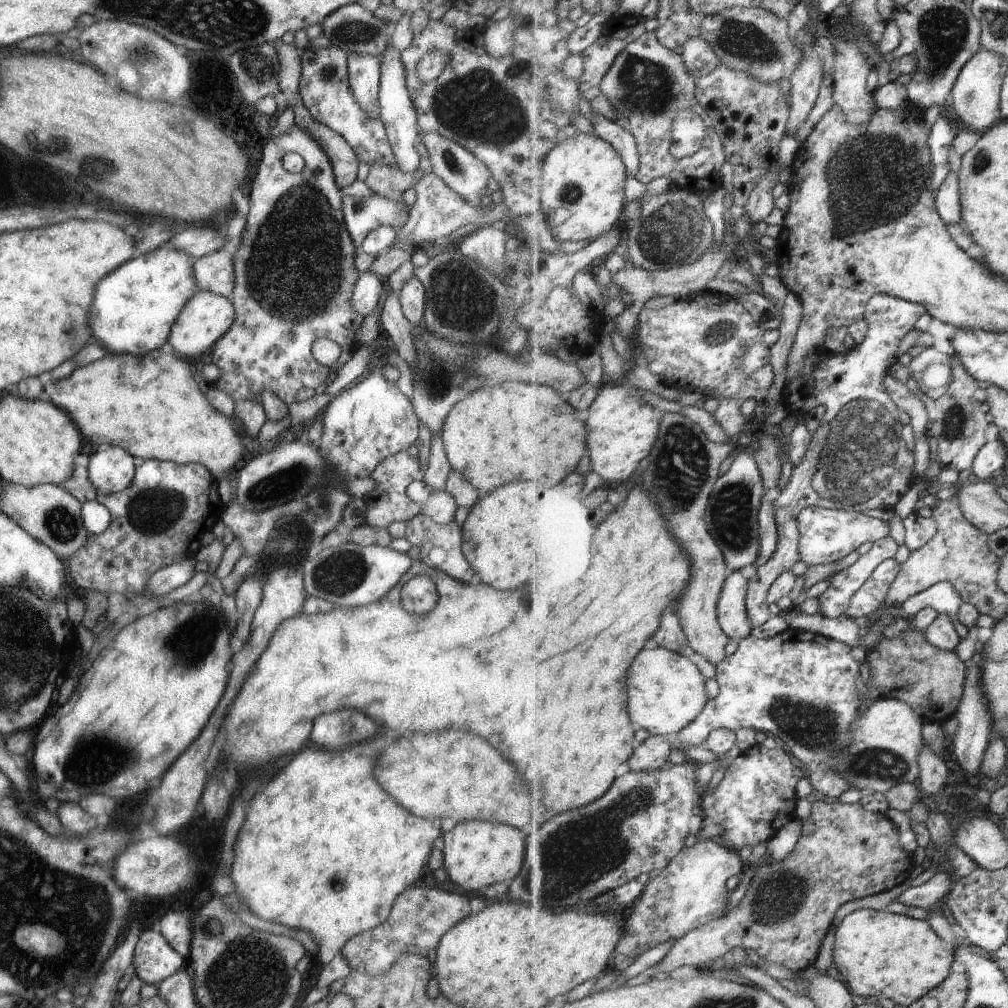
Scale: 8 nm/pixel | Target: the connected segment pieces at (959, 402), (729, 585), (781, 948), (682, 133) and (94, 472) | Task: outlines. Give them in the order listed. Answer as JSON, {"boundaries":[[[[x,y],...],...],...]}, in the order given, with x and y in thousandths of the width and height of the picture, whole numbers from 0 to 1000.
{"boundaries":[[[[943,353],[945,362],[944,378],[940,383],[939,391],[930,397],[920,393],[913,387],[906,373],[902,374],[899,382],[918,400],[921,407],[921,427],[928,434],[931,440],[930,448],[935,460],[939,464],[955,468],[964,464],[969,450],[980,439],[977,427],[981,420],[981,411],[978,402],[967,395],[970,384],[975,382],[965,375],[964,371],[955,363],[947,353]]],[[[727,567],[722,572],[712,597],[712,614],[715,623],[724,634],[731,637],[744,632],[747,625],[740,606],[743,575],[739,567]]],[[[815,792],[805,798],[803,812],[796,818],[796,828],[789,843],[778,854],[752,861],[747,866],[738,890],[719,909],[672,932],[652,955],[653,959],[644,972],[652,968],[663,968],[662,966],[676,958],[700,960],[705,953],[724,946],[727,940],[745,940],[761,955],[780,958],[789,965],[800,963],[811,954],[814,935],[824,926],[826,909],[830,907],[834,897],[884,883],[904,869],[904,863],[908,859],[905,848],[897,842],[893,834],[893,824],[879,806],[859,804],[855,796],[834,797]]],[[[686,109],[674,110],[670,113],[671,119],[668,125],[668,155],[681,157],[691,153],[701,136],[702,130],[698,118],[686,111]]],[[[99,443],[87,452],[88,478],[96,488],[115,489],[123,485],[133,471],[131,453],[120,443]]]]}

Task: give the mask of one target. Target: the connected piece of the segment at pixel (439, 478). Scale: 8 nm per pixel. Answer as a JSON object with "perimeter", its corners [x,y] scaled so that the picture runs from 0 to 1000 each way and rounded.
{"perimeter":[[[434,428],[427,435],[425,460],[421,466],[420,478],[430,486],[439,485],[446,465],[440,447],[438,431]]]}

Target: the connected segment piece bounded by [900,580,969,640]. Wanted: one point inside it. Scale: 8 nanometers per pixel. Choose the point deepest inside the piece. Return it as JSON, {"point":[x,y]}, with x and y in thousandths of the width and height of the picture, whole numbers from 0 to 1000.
{"point":[936,592]}

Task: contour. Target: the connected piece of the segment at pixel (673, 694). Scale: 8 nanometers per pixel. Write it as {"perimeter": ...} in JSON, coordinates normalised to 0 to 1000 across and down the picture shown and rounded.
{"perimeter":[[[658,642],[637,645],[623,667],[623,705],[631,720],[642,723],[648,729],[671,728],[691,714],[694,706],[701,700],[703,690],[699,685],[699,671],[689,660],[689,654],[676,651]]]}

